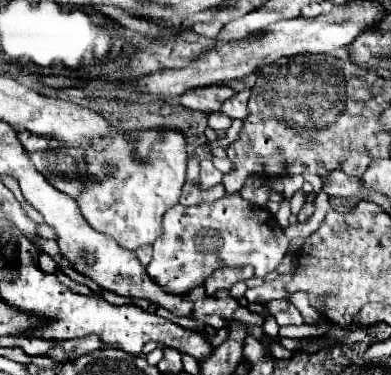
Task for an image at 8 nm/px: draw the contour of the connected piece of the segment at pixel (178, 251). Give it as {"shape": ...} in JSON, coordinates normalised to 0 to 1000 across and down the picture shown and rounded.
{"shape":[[[606,512],[575,517],[550,539],[504,549],[453,544],[417,576],[417,629],[391,651],[391,693],[376,731],[437,784],[473,784],[570,709],[647,709],[652,736],[678,741],[734,677],[739,635],[714,608],[703,576],[647,539],[621,533]]]}

